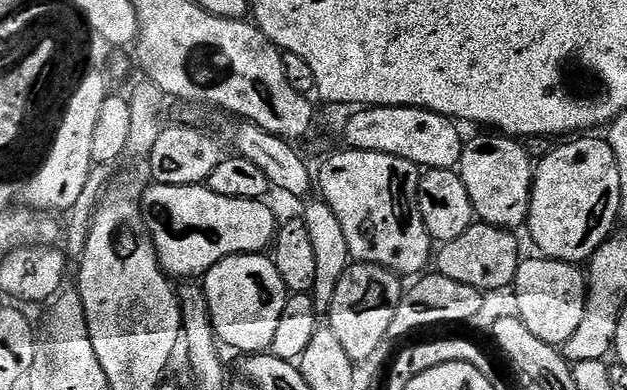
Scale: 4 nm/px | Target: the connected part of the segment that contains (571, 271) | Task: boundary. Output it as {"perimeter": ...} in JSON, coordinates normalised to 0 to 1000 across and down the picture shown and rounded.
{"perimeter":[[[836,659],[829,669],[818,726],[821,774],[828,782],[825,813],[844,851],[850,851],[850,862],[869,872],[869,882],[895,892],[931,818],[938,715],[922,679],[892,672],[887,662],[852,659]]]}

